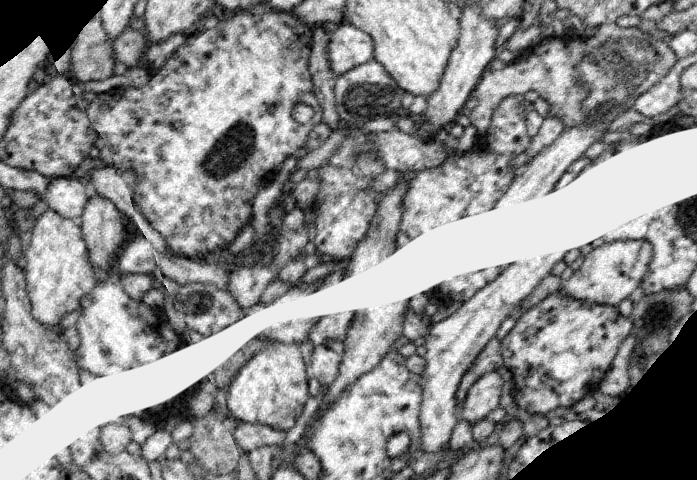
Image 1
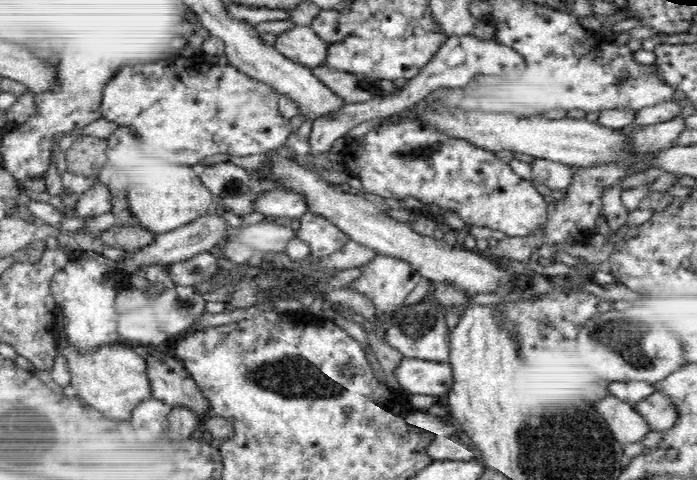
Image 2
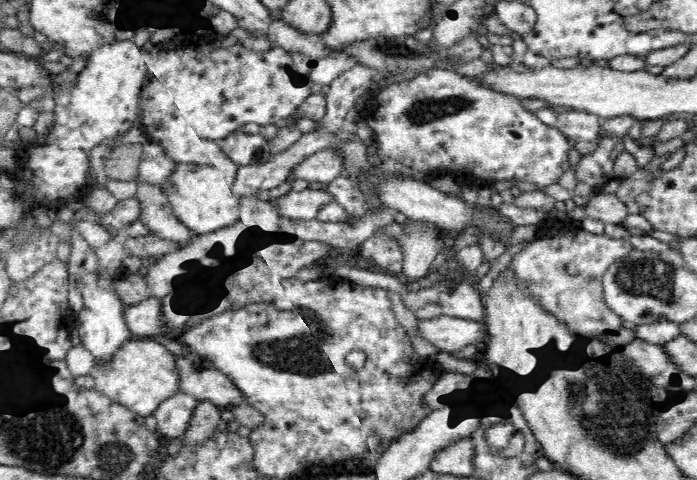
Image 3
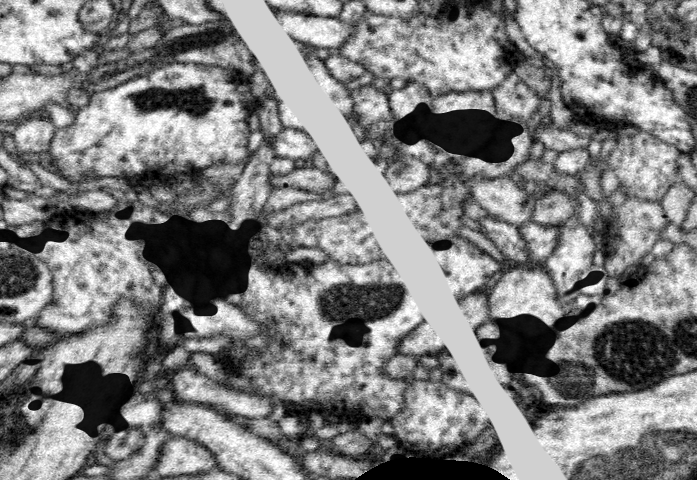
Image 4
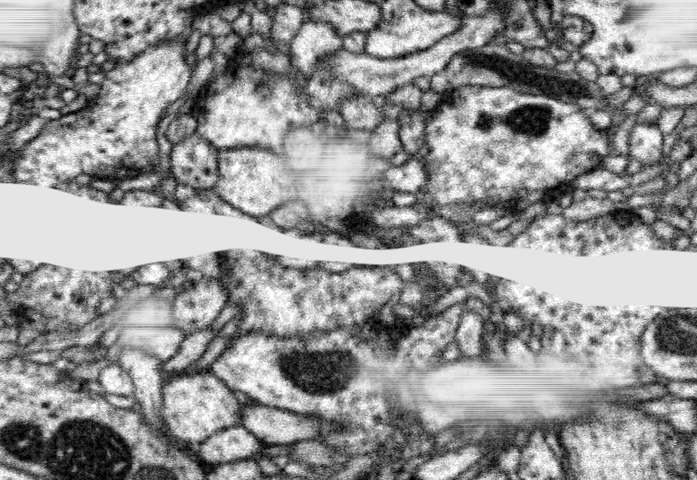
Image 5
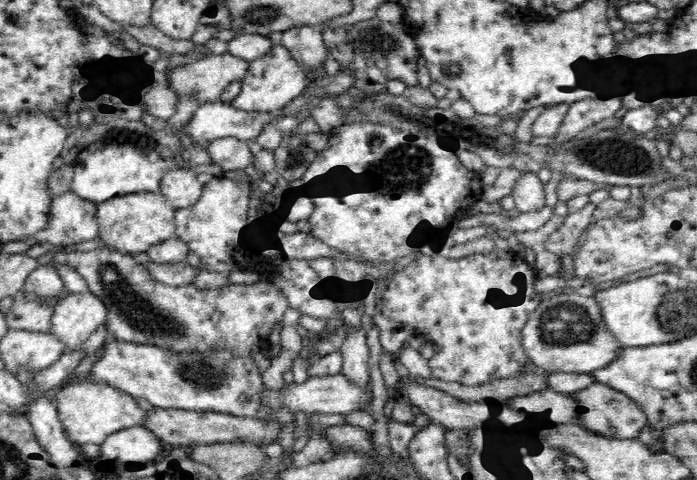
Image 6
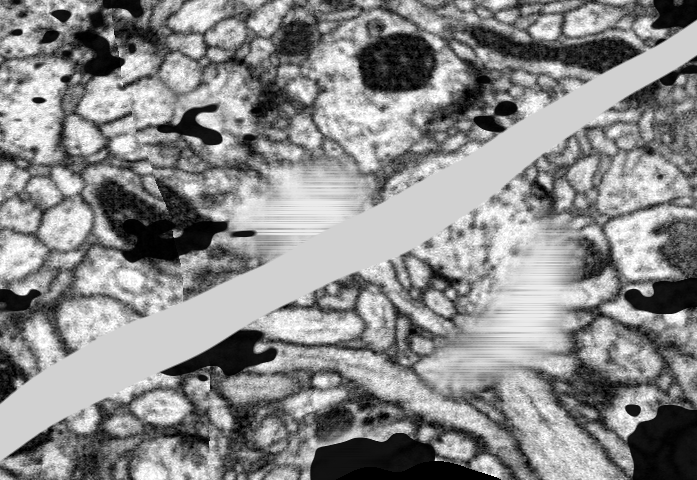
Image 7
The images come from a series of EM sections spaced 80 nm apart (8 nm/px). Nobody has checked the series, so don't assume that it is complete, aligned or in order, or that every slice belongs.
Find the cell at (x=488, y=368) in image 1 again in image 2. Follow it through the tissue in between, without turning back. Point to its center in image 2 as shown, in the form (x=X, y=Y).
(x=353, y=88)

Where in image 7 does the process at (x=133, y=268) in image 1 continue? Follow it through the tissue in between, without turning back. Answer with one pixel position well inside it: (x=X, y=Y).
(x=10, y=256)

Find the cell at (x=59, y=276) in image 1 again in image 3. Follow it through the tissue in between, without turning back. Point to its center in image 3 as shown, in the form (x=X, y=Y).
(x=142, y=374)

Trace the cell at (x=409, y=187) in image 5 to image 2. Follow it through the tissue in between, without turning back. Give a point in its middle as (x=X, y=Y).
(x=282, y=202)

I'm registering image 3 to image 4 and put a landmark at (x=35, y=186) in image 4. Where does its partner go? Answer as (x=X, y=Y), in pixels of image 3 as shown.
(x=583, y=180)

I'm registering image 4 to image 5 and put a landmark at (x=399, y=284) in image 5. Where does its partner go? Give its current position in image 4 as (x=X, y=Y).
(x=288, y=231)

